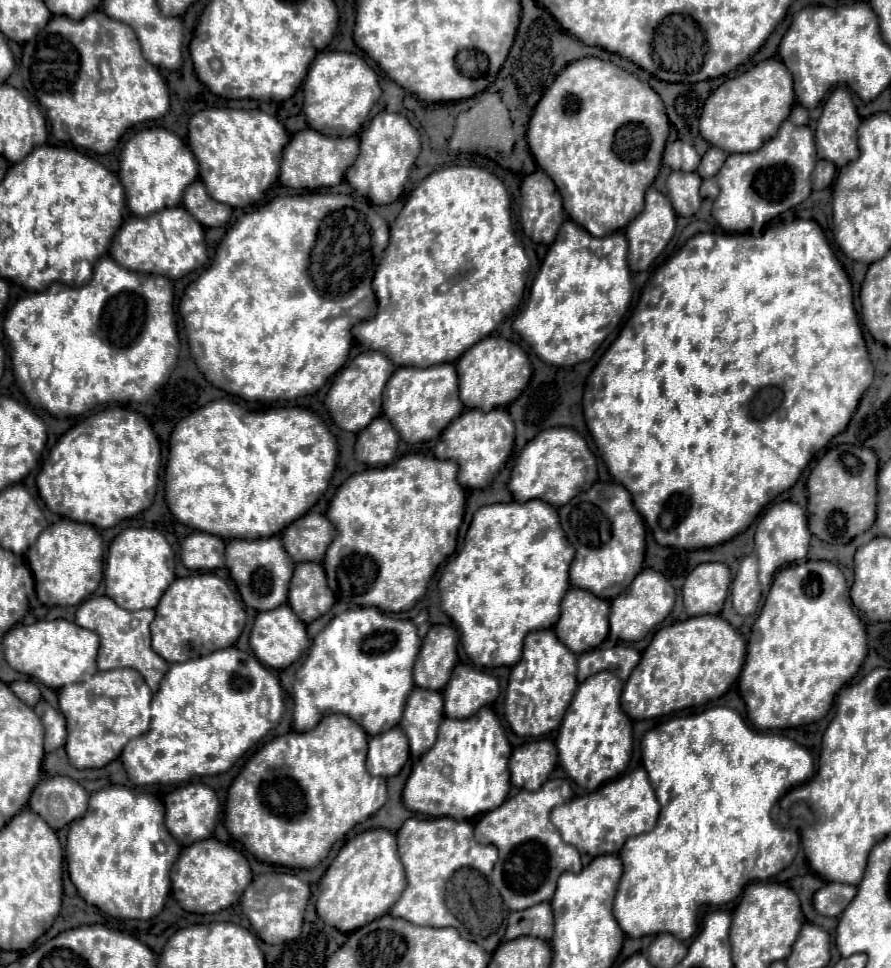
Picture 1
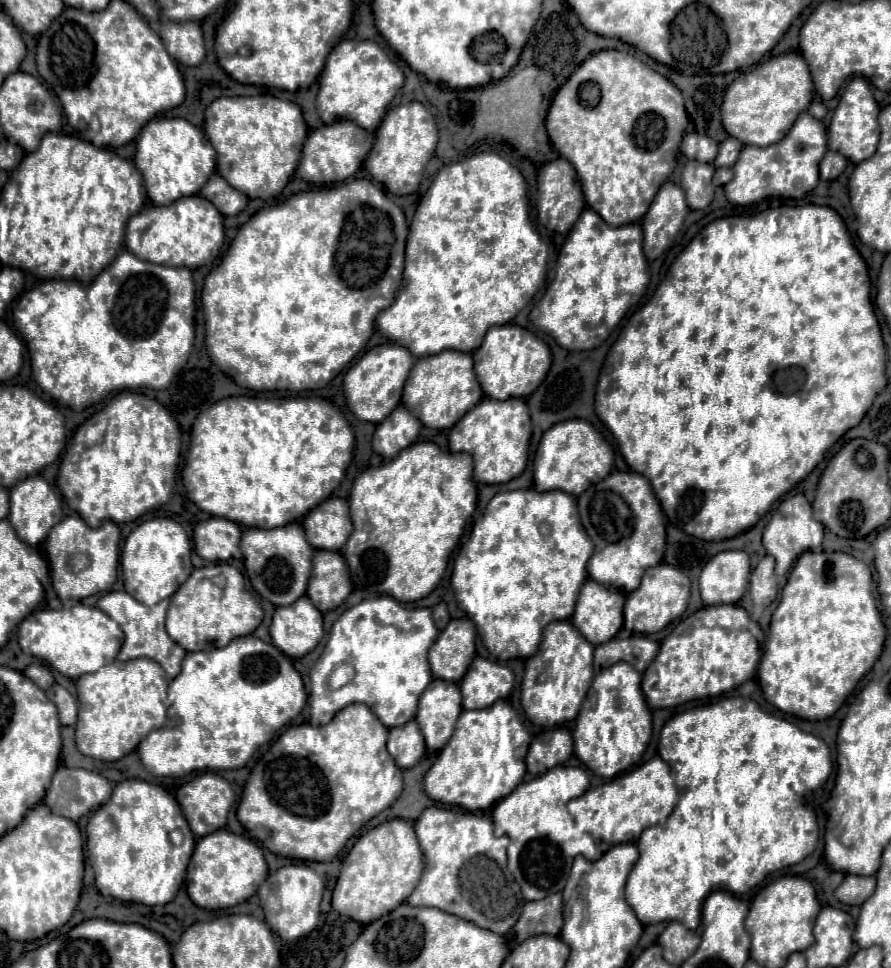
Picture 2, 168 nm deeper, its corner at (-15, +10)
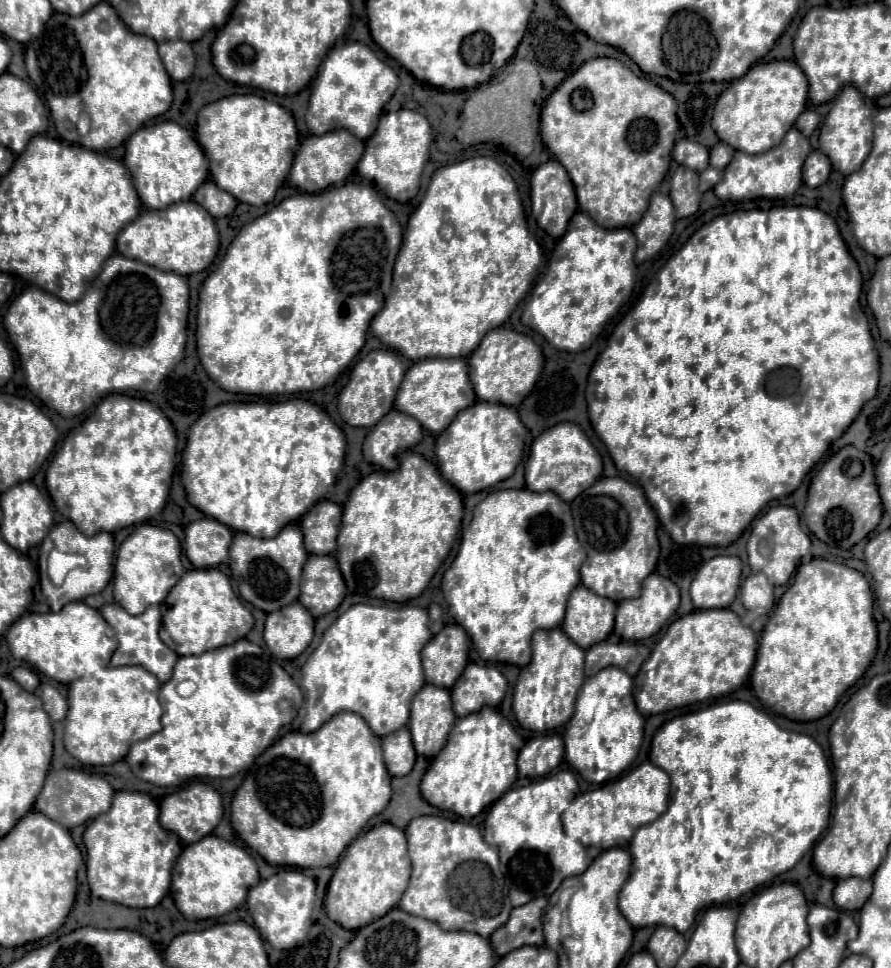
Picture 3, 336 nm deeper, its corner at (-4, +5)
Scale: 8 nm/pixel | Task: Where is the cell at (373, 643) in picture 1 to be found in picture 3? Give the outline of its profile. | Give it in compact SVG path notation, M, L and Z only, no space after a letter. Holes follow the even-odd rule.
M371 603L354 604L342 614L335 610L316 619L315 634L323 641L303 665L301 687L307 695L307 715L301 731L311 733L333 715L353 711L367 721L375 735L385 737L407 725L409 703L425 683L421 649L431 639L429 615L415 605L390 607Z

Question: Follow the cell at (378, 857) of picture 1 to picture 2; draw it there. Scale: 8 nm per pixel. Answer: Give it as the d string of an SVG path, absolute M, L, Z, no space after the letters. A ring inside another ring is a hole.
M402 818L382 822L380 826L364 832L346 854L336 888L332 892L332 908L342 916L368 924L392 912L410 896L420 880L422 864L424 860L414 826Z

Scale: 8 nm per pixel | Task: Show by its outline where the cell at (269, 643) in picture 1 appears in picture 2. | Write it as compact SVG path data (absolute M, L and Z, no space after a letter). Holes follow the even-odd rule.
M308 596L298 598L290 606L278 606L270 624L270 636L290 658L302 658L318 646L324 636L322 614L316 610Z

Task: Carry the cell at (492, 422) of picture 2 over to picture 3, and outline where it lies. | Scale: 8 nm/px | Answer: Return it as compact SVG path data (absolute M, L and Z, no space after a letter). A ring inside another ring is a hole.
M477 401L475 405L461 411L457 419L437 437L435 441L437 470L441 471L441 477L445 481L457 487L463 495L489 489L513 475L517 463L523 457L525 433L527 429L521 423L515 407Z

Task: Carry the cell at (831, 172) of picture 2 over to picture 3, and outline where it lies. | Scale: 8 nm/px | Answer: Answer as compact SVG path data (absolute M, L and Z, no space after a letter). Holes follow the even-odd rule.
M811 151L803 163L803 183L807 187L819 187L829 179L831 163L821 155L821 151Z

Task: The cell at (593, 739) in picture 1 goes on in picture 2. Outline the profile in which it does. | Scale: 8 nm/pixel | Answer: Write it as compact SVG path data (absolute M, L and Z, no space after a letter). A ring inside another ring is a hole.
M618 662L594 678L586 700L582 702L572 732L574 752L596 776L614 778L628 770L642 758L650 742L652 716L640 690L640 678L640 672L630 664Z

